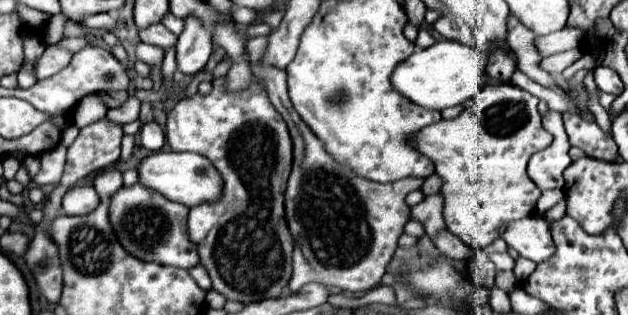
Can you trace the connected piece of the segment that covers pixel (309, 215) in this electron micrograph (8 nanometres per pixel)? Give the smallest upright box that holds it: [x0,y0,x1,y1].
[247,37,425,293]

